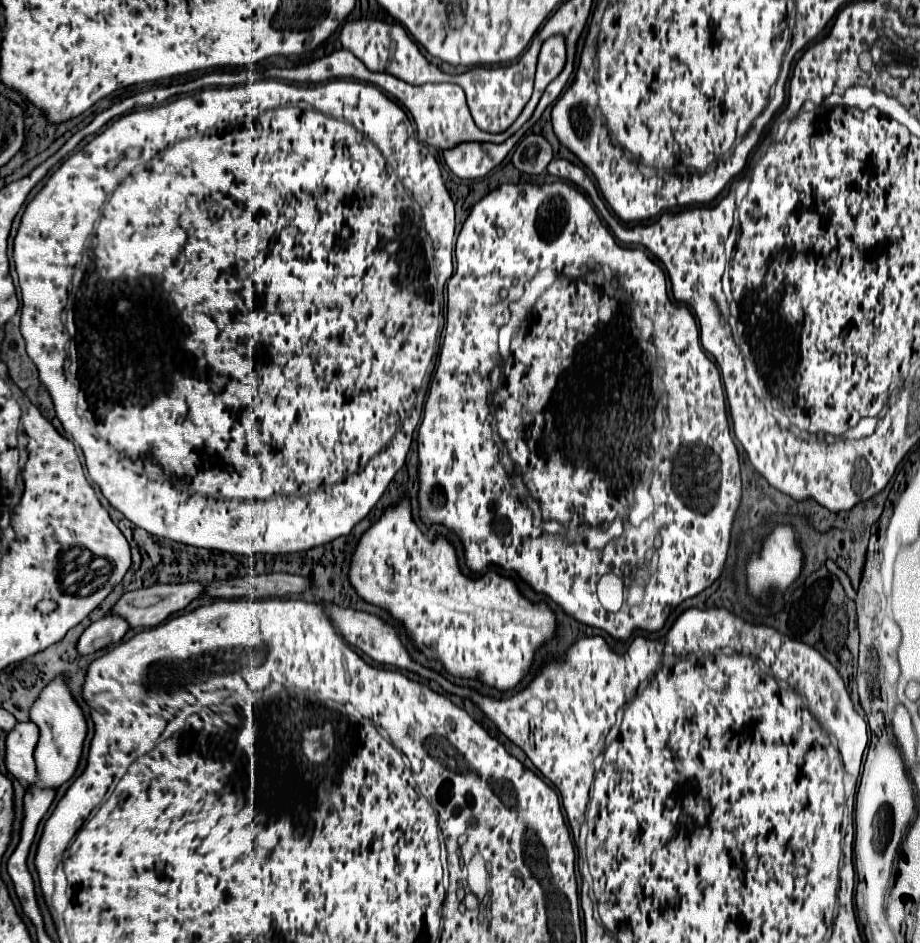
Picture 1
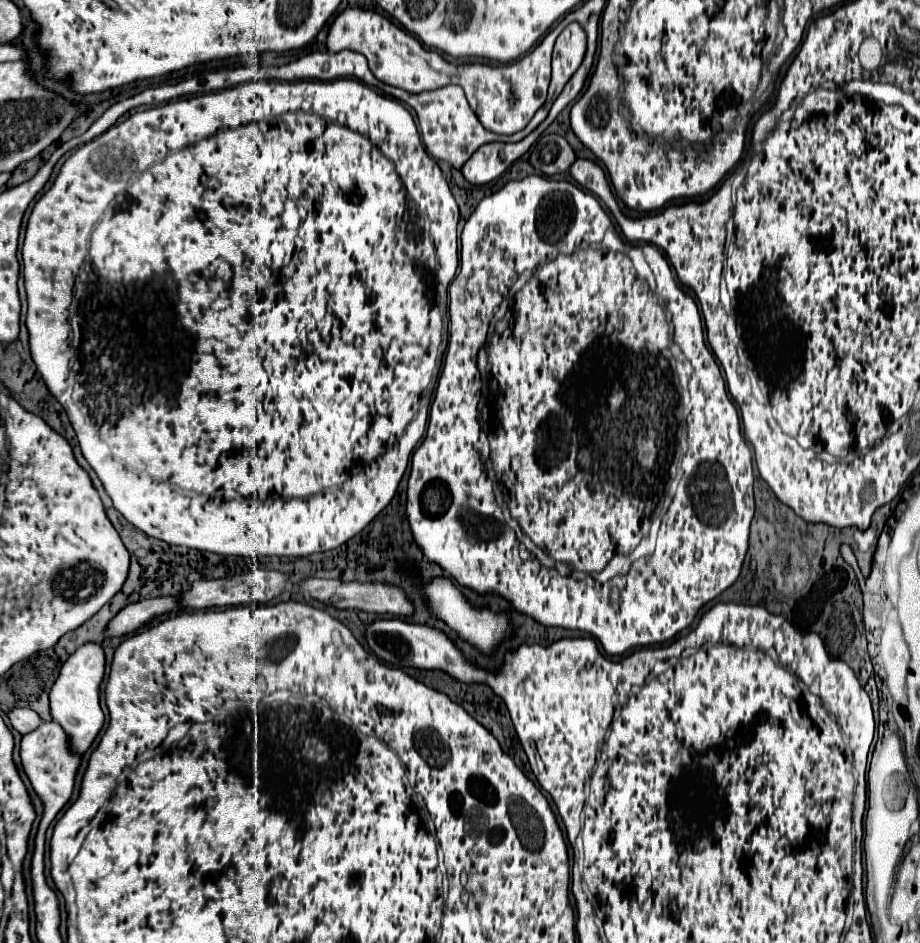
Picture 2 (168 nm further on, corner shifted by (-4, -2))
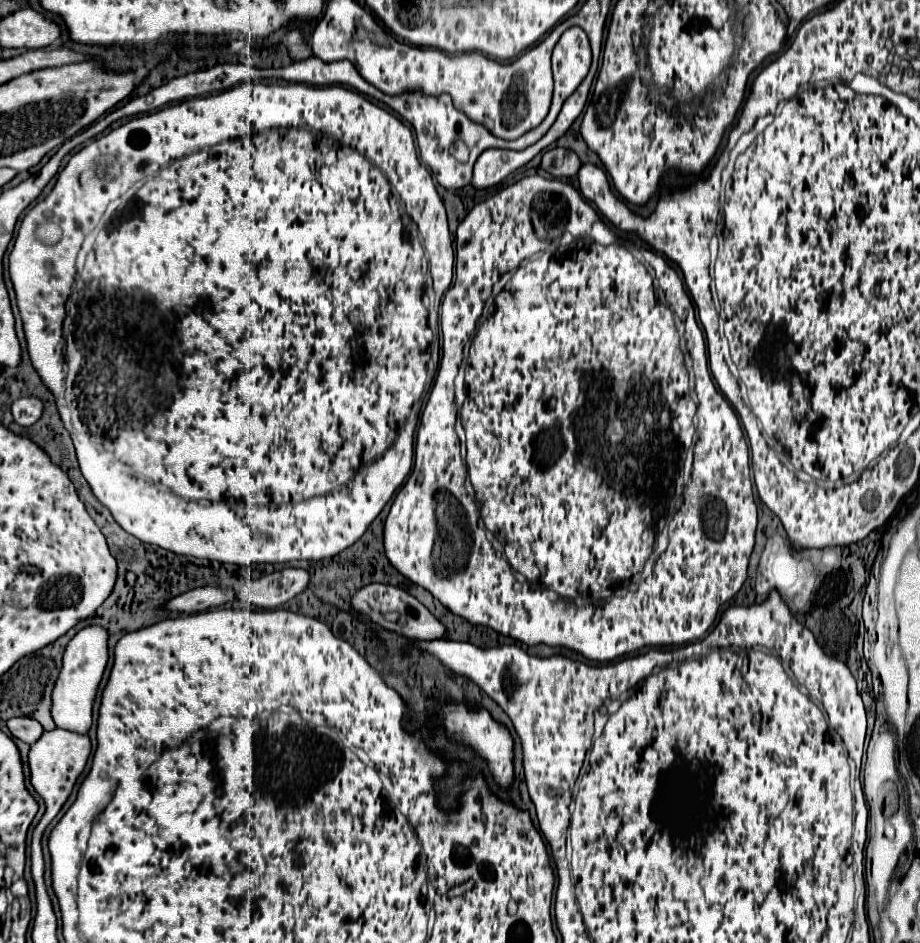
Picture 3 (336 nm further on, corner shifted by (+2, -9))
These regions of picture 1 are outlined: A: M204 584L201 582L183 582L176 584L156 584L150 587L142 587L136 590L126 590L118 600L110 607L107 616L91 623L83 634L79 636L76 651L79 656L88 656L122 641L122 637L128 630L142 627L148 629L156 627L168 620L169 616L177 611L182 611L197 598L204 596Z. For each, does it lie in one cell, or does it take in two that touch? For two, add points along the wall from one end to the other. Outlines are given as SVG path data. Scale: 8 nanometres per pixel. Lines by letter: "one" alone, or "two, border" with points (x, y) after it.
A: two, border (107, 615), (118, 615), (129, 628)

